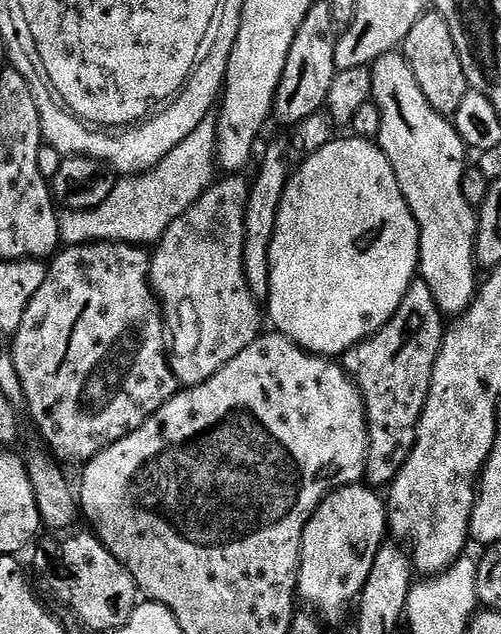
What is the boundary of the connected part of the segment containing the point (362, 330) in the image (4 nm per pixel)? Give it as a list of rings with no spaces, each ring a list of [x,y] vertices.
[[[353,135],[346,138],[335,139],[328,143],[320,151],[310,154],[293,170],[290,182],[286,184],[284,199],[280,203],[280,211],[276,219],[276,231],[272,235],[272,247],[270,248],[270,295],[268,317],[274,320],[273,328],[283,333],[288,339],[296,342],[301,349],[308,353],[317,353],[320,357],[331,359],[341,358],[353,345],[371,337],[380,327],[396,315],[404,295],[408,291],[410,282],[415,280],[418,273],[418,224],[400,191],[400,183],[396,179],[396,171],[392,171],[392,163],[384,155],[384,151],[378,148],[374,141],[362,141]]]

